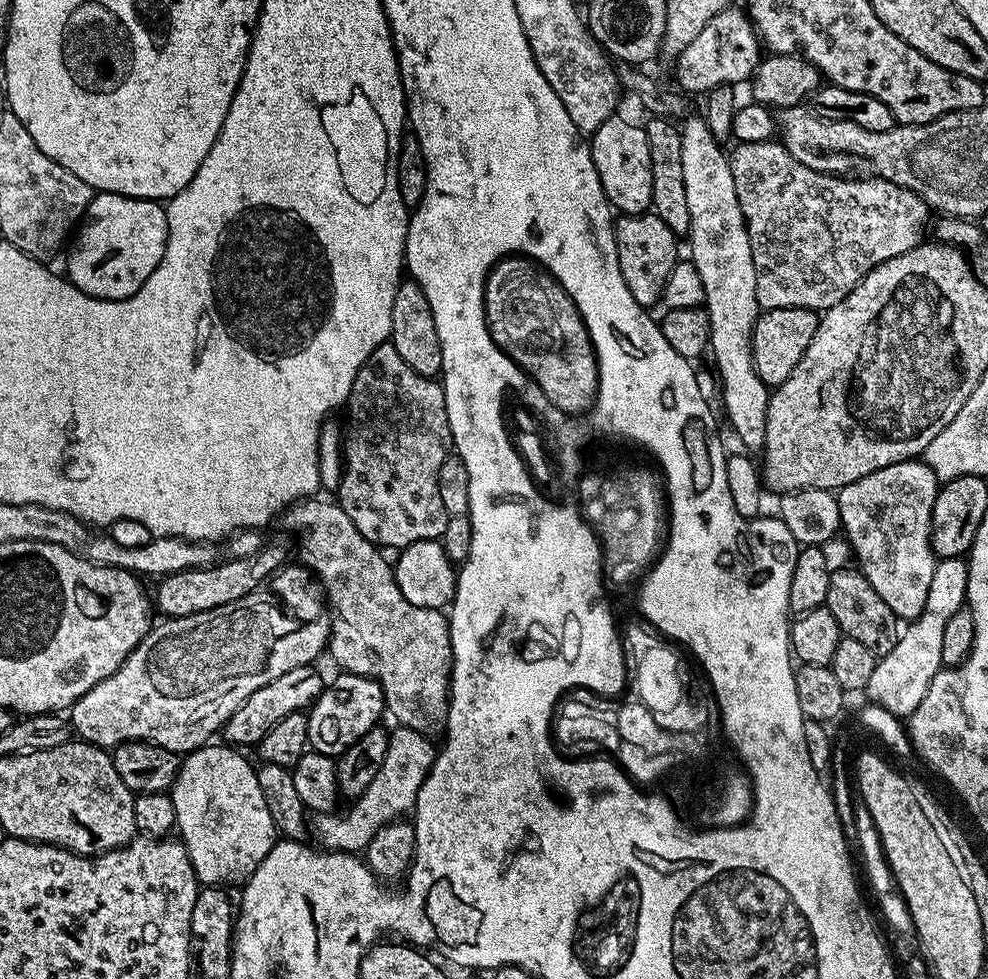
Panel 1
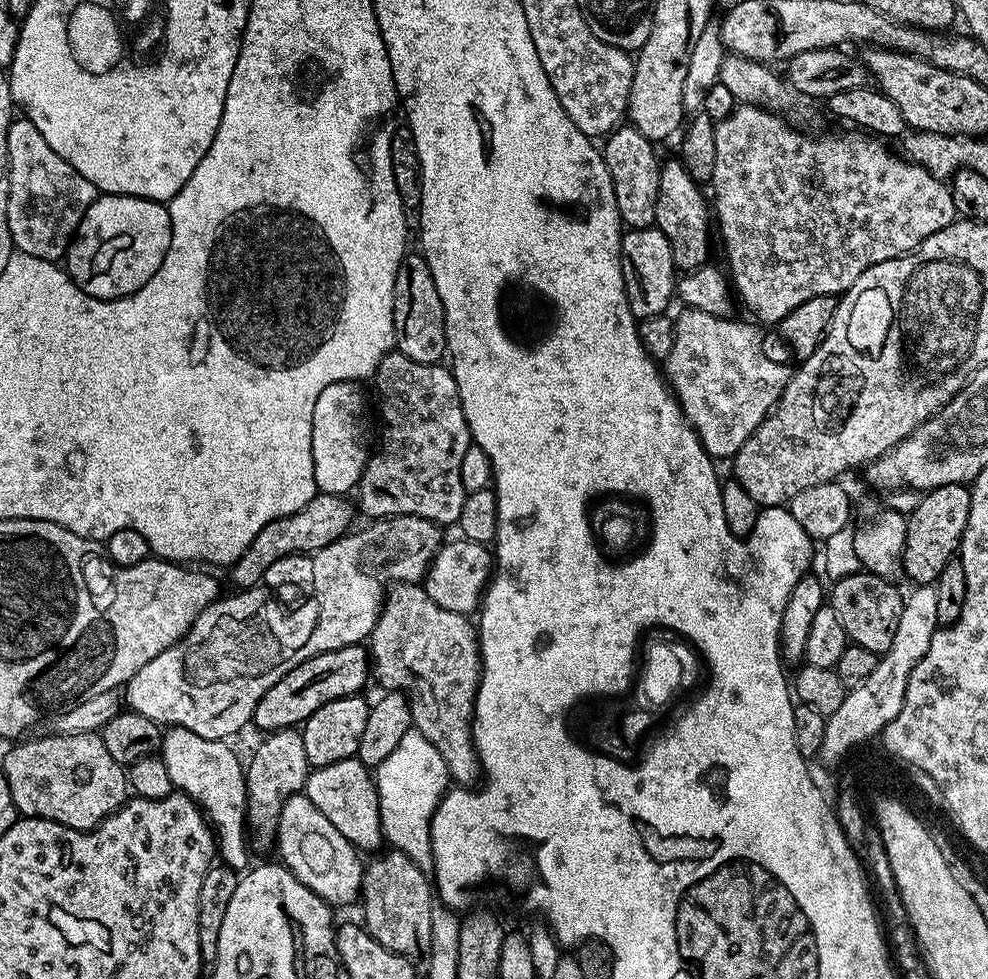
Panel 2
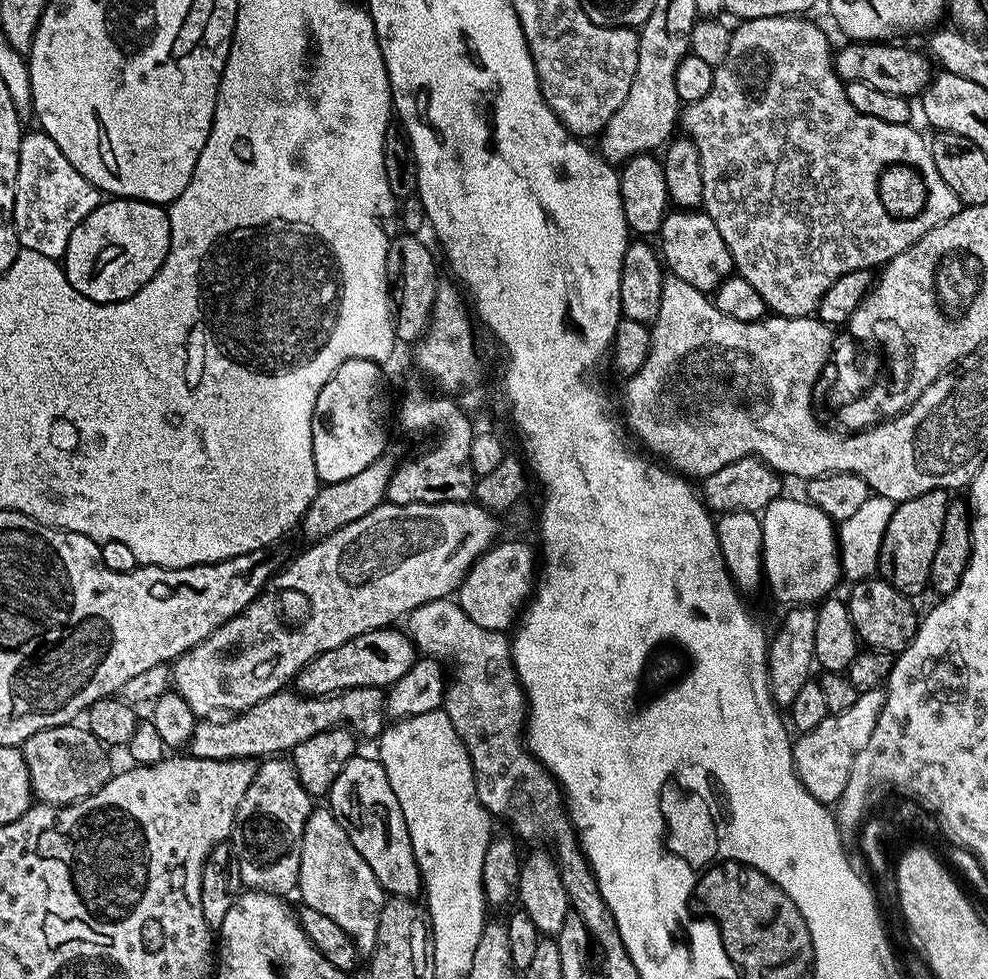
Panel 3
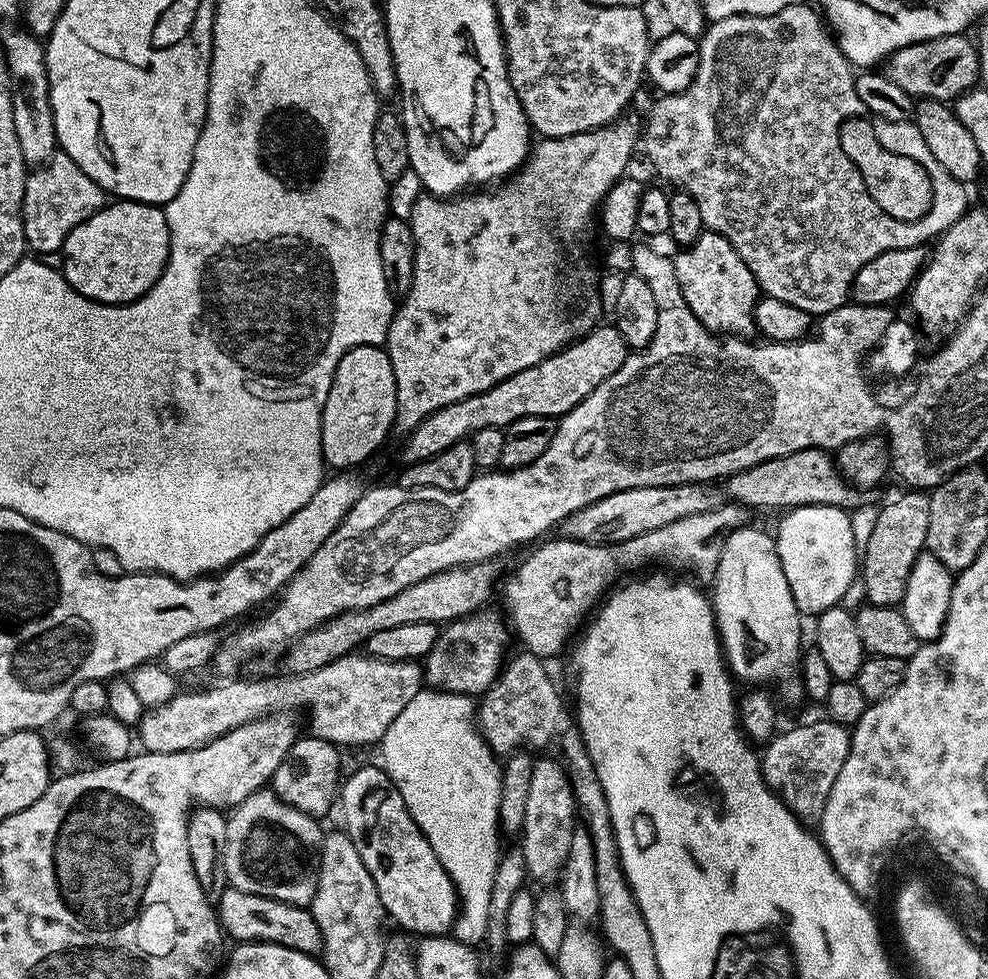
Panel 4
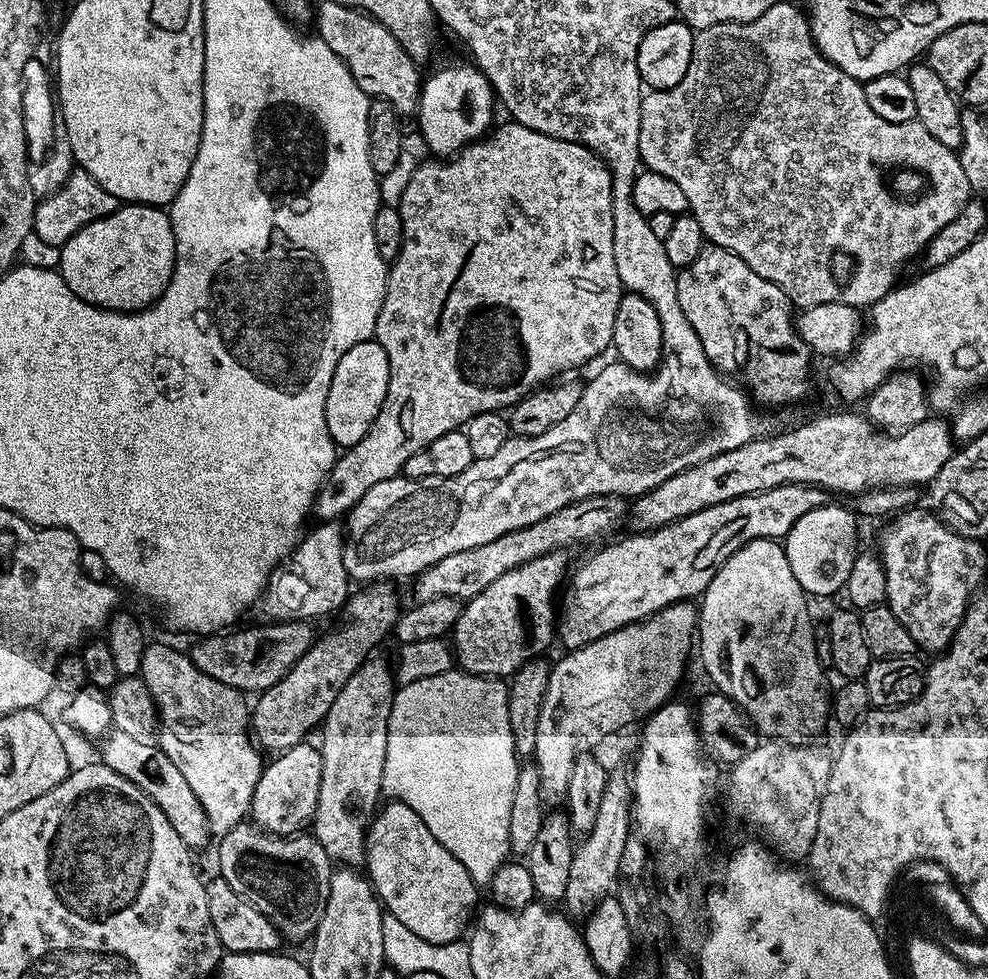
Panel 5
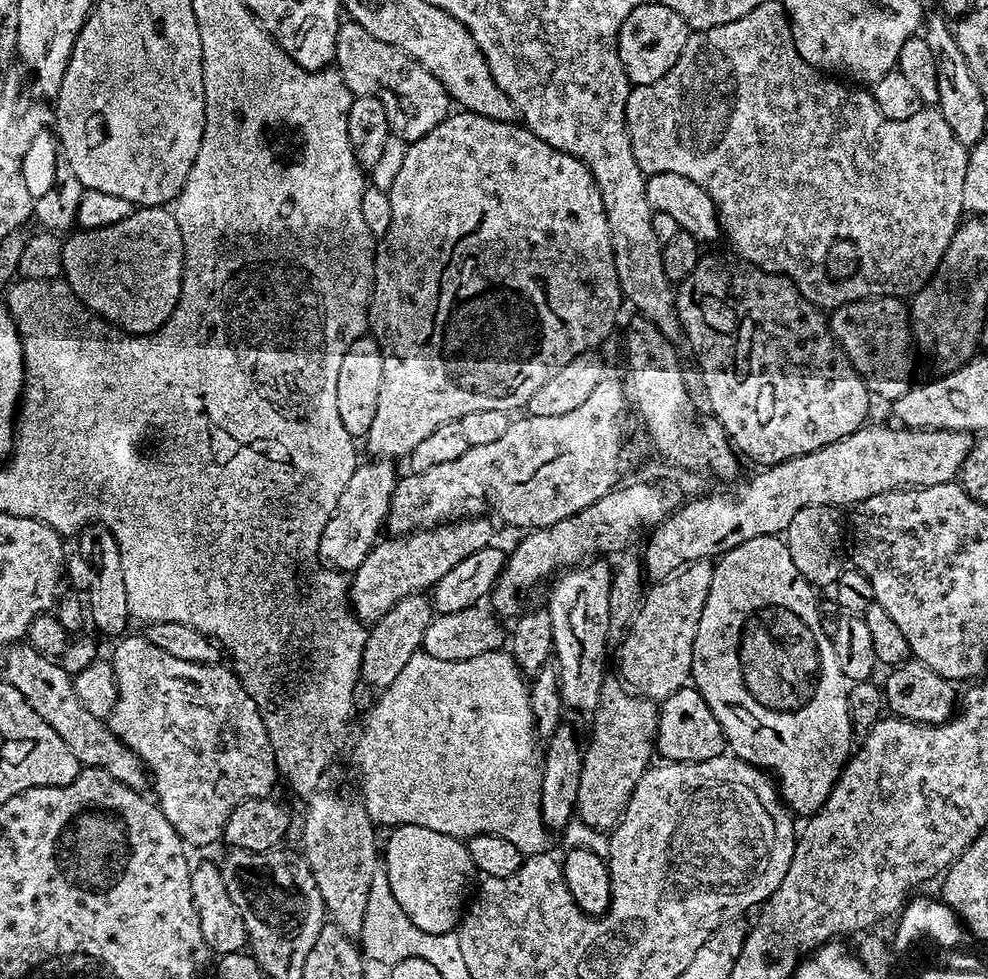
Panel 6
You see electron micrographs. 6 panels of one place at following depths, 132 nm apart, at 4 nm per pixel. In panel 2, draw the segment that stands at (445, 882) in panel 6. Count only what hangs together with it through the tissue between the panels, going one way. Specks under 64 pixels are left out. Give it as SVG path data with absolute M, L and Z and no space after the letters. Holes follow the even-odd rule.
M359 758L334 762L330 766L321 768L312 768L308 774L308 781L304 784L303 795L308 796L310 802L314 802L314 806L318 806L318 810L322 810L326 818L330 818L330 822L334 822L338 834L342 834L342 838L349 840L357 850L381 847L379 844L382 844L384 840L384 831L380 821L380 803L376 793L376 782L373 773Z

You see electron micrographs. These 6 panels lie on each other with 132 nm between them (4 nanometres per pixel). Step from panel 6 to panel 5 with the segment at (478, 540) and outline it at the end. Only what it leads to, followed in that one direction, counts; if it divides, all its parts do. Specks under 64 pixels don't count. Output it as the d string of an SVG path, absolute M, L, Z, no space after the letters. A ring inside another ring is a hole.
M372 582L361 587L364 588L361 592L353 591L346 605L348 621L326 633L321 640L320 637L313 639L296 665L277 684L259 693L257 700L260 701L250 712L250 731L261 749L269 748L272 754L285 752L311 737L308 735L323 725L330 706L334 706L334 698L338 698L342 686L350 682L350 674L354 674L395 629L402 604L396 601L392 587L388 582Z

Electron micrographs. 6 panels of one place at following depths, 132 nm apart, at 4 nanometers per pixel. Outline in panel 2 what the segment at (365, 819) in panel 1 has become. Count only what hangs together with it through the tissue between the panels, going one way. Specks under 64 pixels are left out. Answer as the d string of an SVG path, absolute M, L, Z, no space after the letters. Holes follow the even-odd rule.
M410 730L390 750L390 754L380 764L375 765L374 779L376 782L376 793L380 803L380 821L384 831L384 840L387 841L395 851L406 854L419 868L425 870L432 867L432 815L436 807L440 805L440 799L450 788L450 777L448 767L442 758L440 751L427 740L422 733Z

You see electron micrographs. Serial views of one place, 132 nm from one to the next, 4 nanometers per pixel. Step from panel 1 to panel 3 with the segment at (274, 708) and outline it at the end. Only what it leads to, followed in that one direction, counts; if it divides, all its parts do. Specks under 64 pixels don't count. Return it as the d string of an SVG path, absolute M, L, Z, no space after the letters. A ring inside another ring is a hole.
M389 626L370 630L366 634L358 634L350 638L350 642L342 642L334 650L321 652L311 660L297 674L294 681L295 691L302 696L335 696L338 692L345 692L347 688L378 688L387 689L414 662L418 659L418 653L415 644L412 643L412 637L407 631L399 627Z

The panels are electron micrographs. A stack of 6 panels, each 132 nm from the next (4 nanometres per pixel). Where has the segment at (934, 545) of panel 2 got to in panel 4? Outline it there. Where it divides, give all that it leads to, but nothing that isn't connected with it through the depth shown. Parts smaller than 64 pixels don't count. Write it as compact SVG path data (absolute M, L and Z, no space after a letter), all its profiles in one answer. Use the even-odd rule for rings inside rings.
M904 490L897 500L881 507L870 540L862 548L859 575L865 586L865 601L895 608L906 594L906 580L920 553L925 551L930 530L930 495L924 490Z

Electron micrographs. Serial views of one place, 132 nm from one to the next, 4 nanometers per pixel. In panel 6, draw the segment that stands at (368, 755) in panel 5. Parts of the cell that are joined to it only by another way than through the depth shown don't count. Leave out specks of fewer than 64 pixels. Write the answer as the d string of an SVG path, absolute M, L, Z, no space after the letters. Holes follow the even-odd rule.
M417 594L407 596L397 602L386 615L375 621L368 628L366 646L362 650L362 662L360 663L360 679L366 685L383 690L402 674L402 666L414 658L416 652L421 651L426 638L426 626L430 626L434 615L432 601L427 595ZM317 790L311 796L307 797L306 804L308 804L308 809L304 812L304 848L302 847L302 855L314 874L314 882L318 882L318 894L322 894L322 902L324 903L324 911L327 919L331 923L336 924L338 930L342 930L342 934L356 938L359 937L362 930L362 918L366 918L366 902L370 898L370 882L374 882L374 874L378 871L378 844L376 848L376 832L378 832L378 828L366 814L363 803L355 795L352 795L352 797L347 796L344 792L324 791Z

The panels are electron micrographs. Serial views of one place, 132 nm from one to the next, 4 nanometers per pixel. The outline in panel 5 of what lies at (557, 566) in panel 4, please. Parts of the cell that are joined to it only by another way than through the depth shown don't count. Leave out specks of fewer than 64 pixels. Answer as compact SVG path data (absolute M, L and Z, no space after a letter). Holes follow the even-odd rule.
M783 484L756 492L753 496L734 498L730 502L698 510L698 514L690 514L661 528L637 531L632 534L636 536L616 540L590 553L577 568L575 565L571 569L563 585L558 600L558 640L565 644L565 649L581 648L606 634L614 634L614 630L628 624L643 622L666 606L703 597L717 570L742 546L751 540L780 540L787 537L788 531L794 522L798 522L798 518L802 518L802 514L810 514L810 510L821 508L825 502L826 493L822 488L812 488L809 484Z

